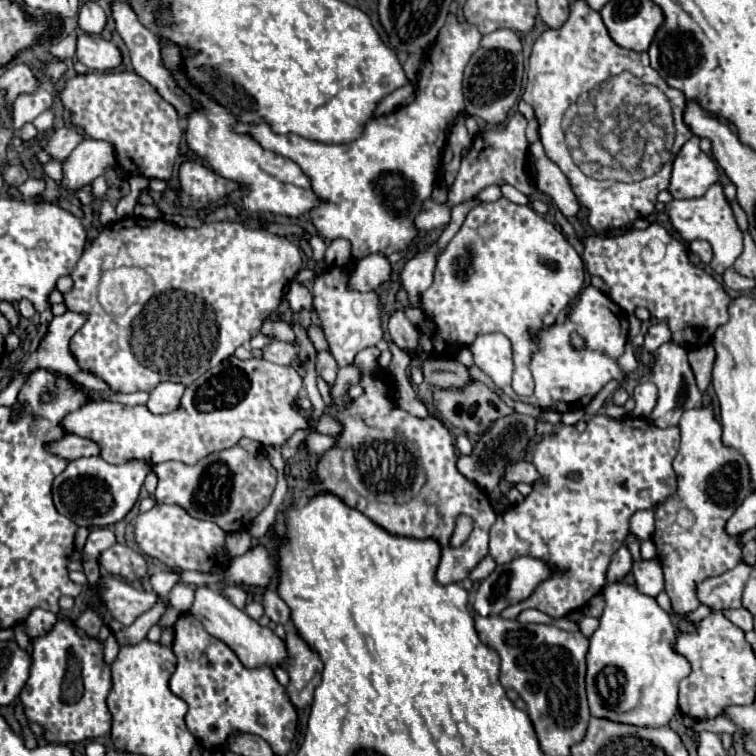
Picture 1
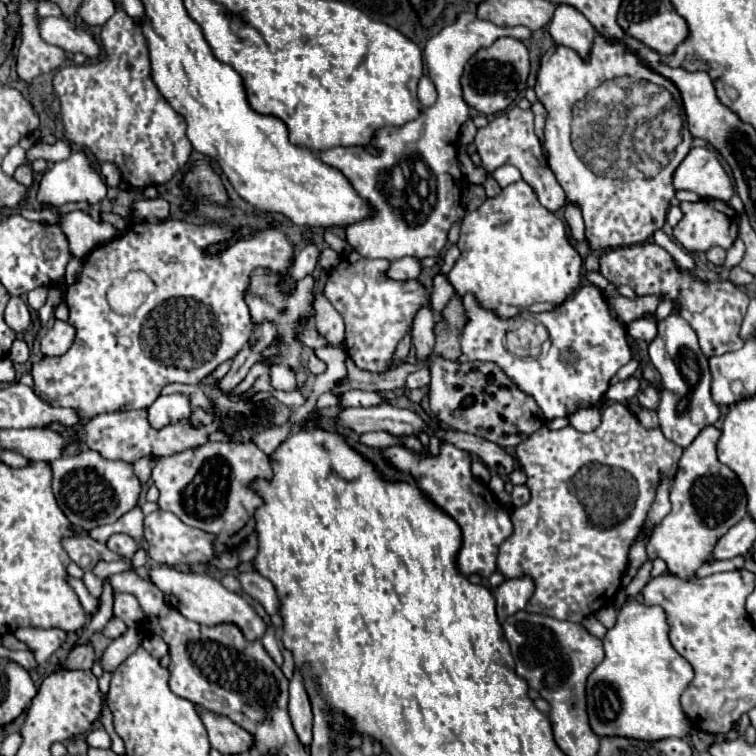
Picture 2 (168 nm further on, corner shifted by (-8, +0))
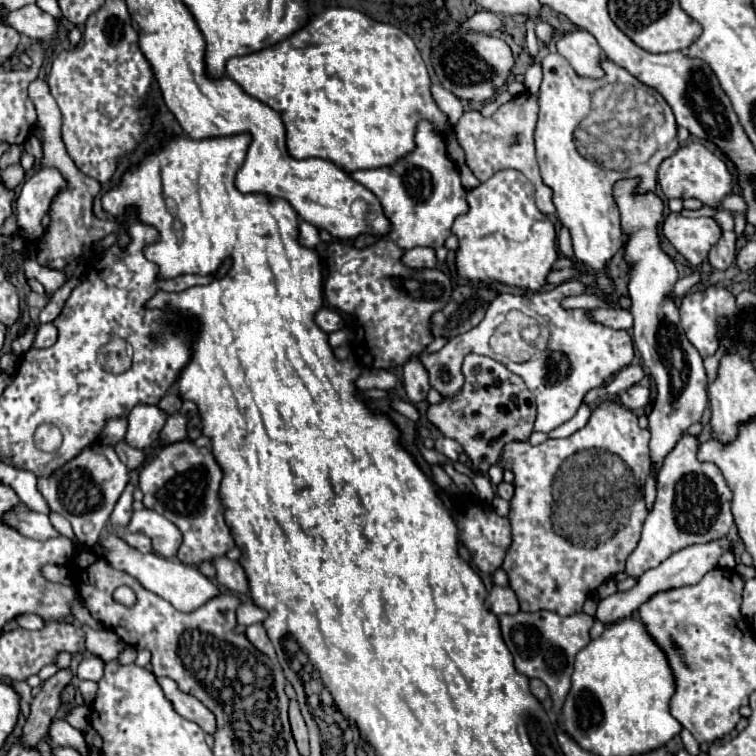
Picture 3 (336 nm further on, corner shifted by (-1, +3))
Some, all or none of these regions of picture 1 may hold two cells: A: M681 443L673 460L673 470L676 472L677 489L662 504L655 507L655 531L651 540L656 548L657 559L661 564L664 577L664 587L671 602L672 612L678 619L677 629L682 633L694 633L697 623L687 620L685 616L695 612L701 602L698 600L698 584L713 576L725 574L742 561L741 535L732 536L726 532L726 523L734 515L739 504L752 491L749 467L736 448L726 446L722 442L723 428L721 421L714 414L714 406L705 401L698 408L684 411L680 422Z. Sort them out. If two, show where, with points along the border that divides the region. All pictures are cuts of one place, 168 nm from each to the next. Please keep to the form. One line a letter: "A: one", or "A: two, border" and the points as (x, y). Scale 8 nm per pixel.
A: one

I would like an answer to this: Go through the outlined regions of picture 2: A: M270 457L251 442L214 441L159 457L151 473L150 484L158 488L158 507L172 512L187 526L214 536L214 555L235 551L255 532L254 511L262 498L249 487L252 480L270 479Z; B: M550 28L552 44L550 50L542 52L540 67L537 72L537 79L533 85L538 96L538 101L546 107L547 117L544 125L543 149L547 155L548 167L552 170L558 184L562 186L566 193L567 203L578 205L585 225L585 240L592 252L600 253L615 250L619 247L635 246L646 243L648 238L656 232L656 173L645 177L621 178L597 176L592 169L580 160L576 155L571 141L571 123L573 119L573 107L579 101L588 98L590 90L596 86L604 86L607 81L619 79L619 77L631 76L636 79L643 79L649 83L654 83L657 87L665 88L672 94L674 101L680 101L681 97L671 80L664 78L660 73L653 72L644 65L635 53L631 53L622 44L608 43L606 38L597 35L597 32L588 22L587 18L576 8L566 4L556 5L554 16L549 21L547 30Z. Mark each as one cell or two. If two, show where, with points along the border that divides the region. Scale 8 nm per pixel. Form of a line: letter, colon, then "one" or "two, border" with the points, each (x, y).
A: one
B: two, border (597, 35), (592, 41), (587, 60), (565, 45), (552, 44)

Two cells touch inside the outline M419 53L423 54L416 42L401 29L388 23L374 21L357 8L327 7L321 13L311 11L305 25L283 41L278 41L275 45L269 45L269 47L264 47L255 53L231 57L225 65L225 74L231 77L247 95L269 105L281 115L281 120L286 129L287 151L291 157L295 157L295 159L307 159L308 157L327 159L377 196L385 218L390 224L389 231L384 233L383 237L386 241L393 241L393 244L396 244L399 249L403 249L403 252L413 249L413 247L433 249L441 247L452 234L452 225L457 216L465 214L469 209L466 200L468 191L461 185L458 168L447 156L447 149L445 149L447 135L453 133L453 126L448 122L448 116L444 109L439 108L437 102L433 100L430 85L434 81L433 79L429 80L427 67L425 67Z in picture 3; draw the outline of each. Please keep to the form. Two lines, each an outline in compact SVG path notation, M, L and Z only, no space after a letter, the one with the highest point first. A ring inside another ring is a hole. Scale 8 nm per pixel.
M327 7L321 13L313 13L311 11L305 25L289 35L289 37L283 39L283 41L278 41L275 45L269 45L269 47L264 47L259 51L255 51L255 53L231 57L225 65L225 74L231 77L247 95L262 101L265 105L269 105L269 107L281 115L281 120L286 129L287 151L291 157L295 157L295 159L307 159L308 157L327 159L327 161L335 163L337 167L349 173L357 170L376 169L376 167L393 165L394 161L413 151L416 125L422 119L432 121L441 134L449 135L453 133L453 126L448 122L447 113L445 113L444 109L439 108L437 102L433 100L430 85L434 81L433 79L429 80L427 67L425 67L425 63L423 63L419 53L423 54L416 42L407 33L401 31L401 29L388 23L374 21L374 19L371 19L371 17L368 17L357 8Z
M422 119L416 125L413 151L394 161L393 165L348 173L377 196L390 224L383 237L393 241L403 252L413 247L441 247L452 234L457 216L469 209L468 191L461 185L458 168L447 156L446 138L447 135L441 134L432 121Z

